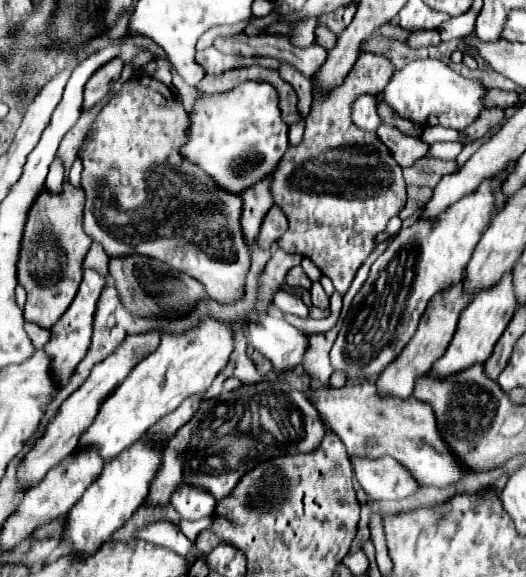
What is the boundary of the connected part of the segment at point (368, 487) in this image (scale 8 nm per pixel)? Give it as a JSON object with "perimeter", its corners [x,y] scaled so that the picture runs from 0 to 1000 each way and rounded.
{"perimeter":[[[667,792],[667,802],[675,806],[679,834],[690,851],[705,865],[724,865],[726,887],[740,870],[774,865],[797,847],[793,830],[755,799],[747,799],[747,792]]]}

